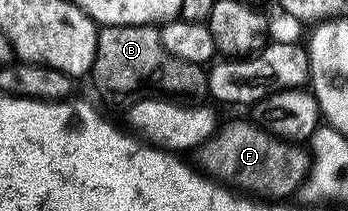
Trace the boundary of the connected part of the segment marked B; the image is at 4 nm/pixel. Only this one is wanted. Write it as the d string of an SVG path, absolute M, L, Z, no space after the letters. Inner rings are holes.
M104 25L97 35L97 51L91 64L89 81L107 101L126 106L132 101L161 97L180 103L203 103L208 100L207 69L197 63L185 63L169 55L161 44L154 25Z

